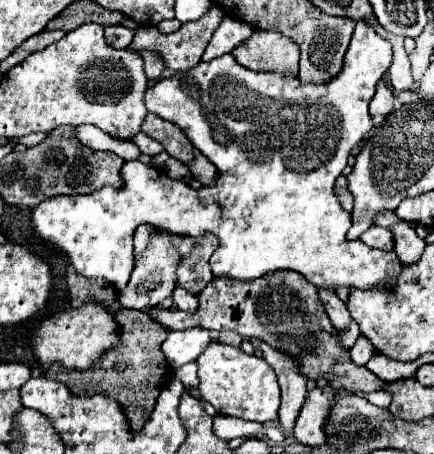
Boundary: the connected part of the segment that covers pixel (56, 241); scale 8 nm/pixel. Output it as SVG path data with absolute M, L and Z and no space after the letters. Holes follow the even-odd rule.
M357 21L357 27L353 31L353 37L351 37L351 43L349 43L349 49L345 53L345 59L343 59L343 69L339 71L339 75L335 79L331 79L329 83L323 83L323 85L303 85L299 81L297 75L281 75L281 73L255 73L251 69L245 69L241 67L231 53L223 55L223 57L217 57L217 59L211 59L207 63L199 63L197 67L189 69L189 71L181 71L181 73L175 73L167 79L161 79L157 81L153 87L147 89L145 93L145 105L147 105L147 111L167 119L167 121L173 121L177 123L185 135L189 137L189 141L209 159L209 161L215 161L215 167L217 167L217 183L215 187L201 187L201 189L191 189L189 185L183 185L181 181L175 181L171 179L169 175L163 173L163 169L147 169L143 163L139 161L129 161L123 165L121 169L121 177L123 177L123 187L115 189L115 187L103 187L99 189L97 193L91 193L91 195L77 195L77 197L69 197L69 195L59 195L59 197L51 197L47 201L43 201L39 207L33 209L33 229L35 233L39 233L45 243L49 245L55 245L59 247L69 263L77 269L77 273L81 273L83 277L89 277L89 279L107 279L111 285L123 289L127 283L129 283L129 277L131 277L131 271L133 271L133 231L143 225L143 223L149 223L153 227L161 227L173 235L205 235L205 233L213 233L217 235L219 239L219 246L211 256L209 263L212 268L213 275L227 275L227 277L233 277L233 279L241 279L241 281L247 281L247 279L257 279L265 273L273 273L277 269L293 269L297 273L301 273L309 283L313 283L315 287L327 287L331 291L335 291L339 285L351 289L351 287L359 287L359 289L373 289L379 281L383 279L395 279L399 273L401 273L401 263L395 255L395 251L375 251L371 247L365 247L361 245L361 241L347 241L347 231L351 229L351 213L347 213L339 201L337 201L337 195L333 191L335 187L335 181L337 177L341 175L341 171L345 169L347 165L347 155L351 153L351 149L355 145L359 145L359 141L369 133L369 129L373 127L371 121L369 121L369 101L373 99L375 95L375 85L379 83L379 79L385 75L385 71L389 69L391 65L391 57L393 57L393 49L391 49L391 43L387 39L383 39L381 35L377 35L377 31L367 25L365 21ZM261 97L271 97L271 105L261 105L265 101L259 101ZM251 137L259 137L263 145L265 143L265 137L269 137L267 141L271 143L271 149L257 157L257 159L249 159L249 145L251 145Z

